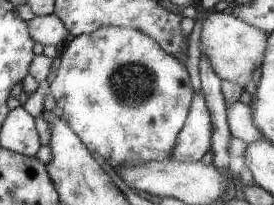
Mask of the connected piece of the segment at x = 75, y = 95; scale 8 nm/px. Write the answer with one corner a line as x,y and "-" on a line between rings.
100,27
98,31
75,37
62,50
51,93
56,97
57,111
83,143
92,152
101,154
113,168
170,158
195,94
184,62
166,52
152,37
124,27

